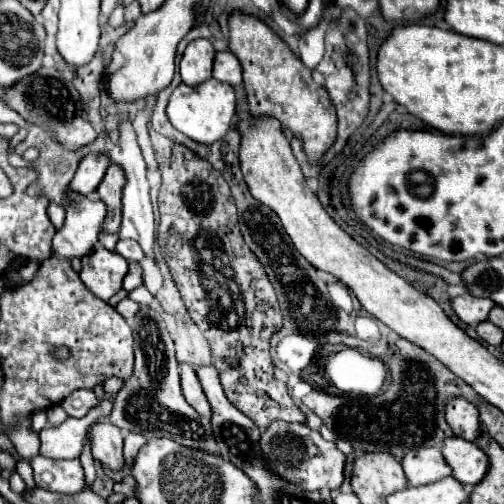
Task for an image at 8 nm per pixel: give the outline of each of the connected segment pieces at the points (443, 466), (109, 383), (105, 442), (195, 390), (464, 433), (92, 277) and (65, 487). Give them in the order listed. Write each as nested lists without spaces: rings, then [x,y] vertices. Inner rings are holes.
[[[424,447],[420,453],[410,453],[402,459],[404,473],[412,487],[428,485],[450,475],[450,465],[436,447]]]
[[[109,377],[104,383],[104,393],[106,398],[113,403],[115,400],[116,393],[122,387],[123,382],[117,377]]]
[[[92,423],[88,427],[88,439],[92,447],[94,459],[104,463],[106,467],[118,471],[124,465],[122,457],[122,431],[112,423]]]
[[[180,365],[180,379],[182,379],[182,391],[184,391],[184,397],[186,401],[200,413],[200,415],[206,415],[210,417],[212,415],[212,409],[208,405],[208,399],[204,395],[204,389],[196,377],[196,371],[190,367],[190,365]]]
[[[456,397],[446,405],[446,421],[452,427],[456,437],[462,437],[472,443],[480,437],[482,421],[478,409],[462,397]]]
[[[98,245],[90,257],[82,259],[82,283],[102,301],[108,301],[122,289],[122,279],[128,273],[128,261],[124,257]]]
[[[34,455],[30,465],[40,489],[56,493],[78,493],[84,489],[84,471],[78,459],[54,461],[42,455]]]

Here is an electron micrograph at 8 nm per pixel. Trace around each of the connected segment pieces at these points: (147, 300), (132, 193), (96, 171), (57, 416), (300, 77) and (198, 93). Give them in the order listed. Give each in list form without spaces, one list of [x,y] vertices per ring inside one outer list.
[[[144,285],[136,287],[134,291],[130,291],[130,293],[128,293],[128,297],[130,297],[130,299],[134,299],[136,303],[140,303],[140,305],[146,305],[146,307],[156,305],[156,299],[152,297],[152,293],[150,293],[150,291],[148,291]]]
[[[122,117],[118,123],[120,131],[120,141],[118,145],[112,147],[110,159],[112,163],[120,165],[126,173],[126,187],[124,187],[124,197],[122,197],[122,229],[118,232],[119,239],[136,239],[144,251],[146,257],[156,261],[154,257],[154,241],[156,241],[156,227],[154,227],[154,213],[152,213],[152,203],[150,203],[150,187],[146,181],[146,163],[142,159],[136,133],[132,129],[132,123],[128,117]]]
[[[92,153],[92,155],[86,155],[80,161],[80,165],[78,165],[74,179],[70,181],[70,187],[76,189],[82,195],[94,193],[96,187],[100,185],[100,181],[102,181],[102,177],[104,177],[108,165],[110,165],[108,153]]]
[[[58,405],[52,406],[47,410],[47,420],[52,427],[60,426],[67,417],[65,410]]]
[[[230,11],[230,51],[240,59],[244,87],[252,115],[276,117],[288,131],[304,141],[304,151],[310,161],[318,161],[336,141],[336,109],[328,91],[314,81],[312,71],[292,53],[292,49],[256,15]]]
[[[208,79],[196,87],[188,87],[184,83],[180,83],[168,101],[166,107],[168,119],[170,123],[184,133],[186,137],[190,137],[196,143],[204,143],[210,145],[214,141],[220,141],[232,125],[232,117],[236,113],[236,95],[234,95],[234,87],[216,79]]]

